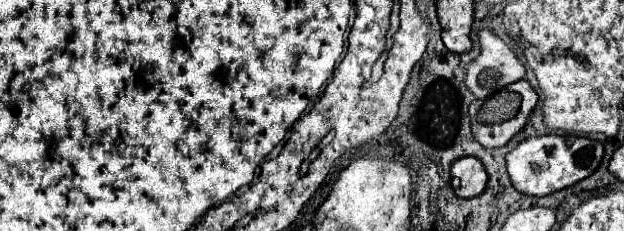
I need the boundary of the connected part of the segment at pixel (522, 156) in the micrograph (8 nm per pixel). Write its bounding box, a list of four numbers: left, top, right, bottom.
[506,136,604,196]

